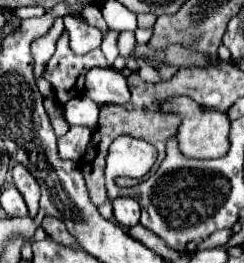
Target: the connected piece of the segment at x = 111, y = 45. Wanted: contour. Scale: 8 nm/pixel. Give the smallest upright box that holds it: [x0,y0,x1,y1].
[101,30,119,64]

